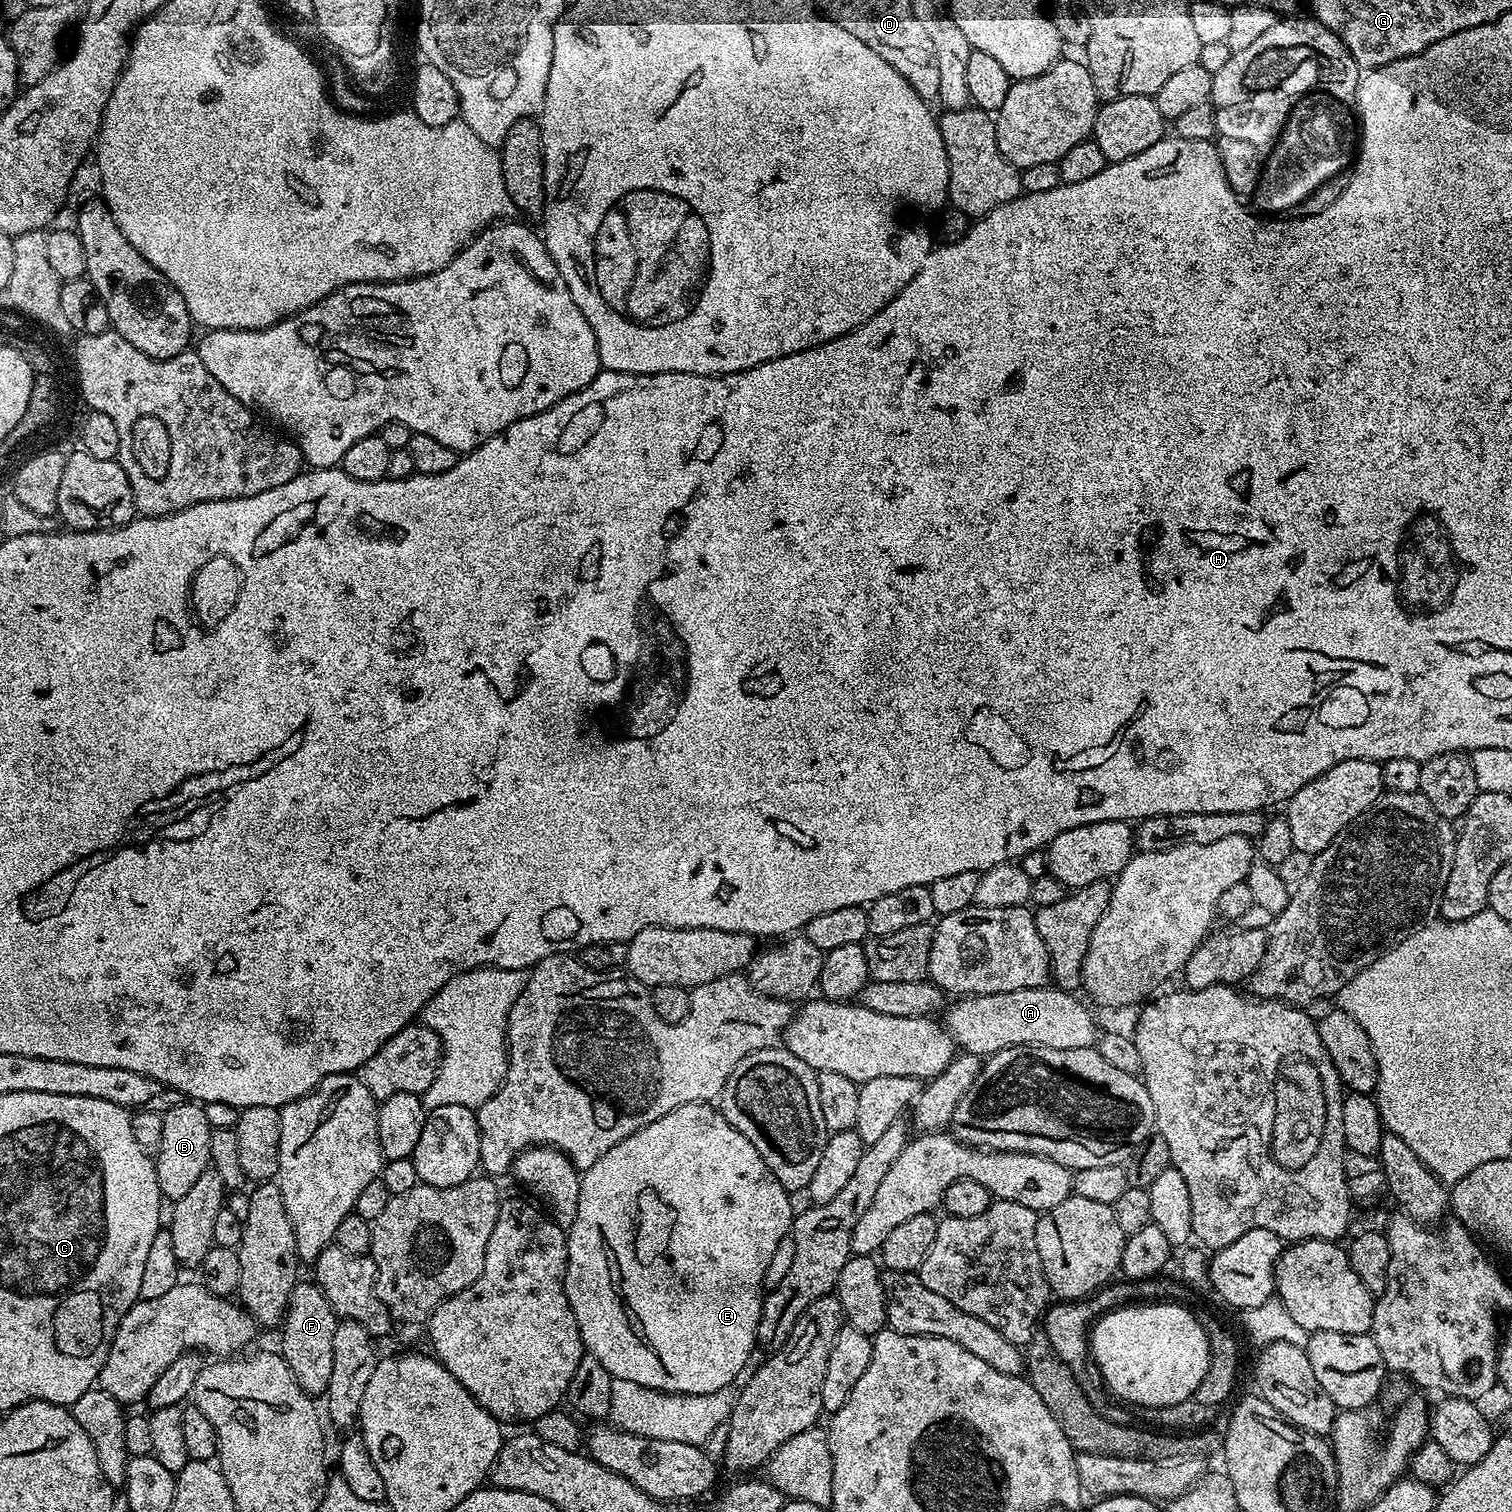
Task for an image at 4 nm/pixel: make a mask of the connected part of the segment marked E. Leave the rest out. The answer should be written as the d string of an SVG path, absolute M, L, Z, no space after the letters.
M708 1102L678 1106L678 1110L670 1110L670 1114L658 1118L658 1122L650 1122L650 1126L642 1126L642 1130L630 1134L630 1138L622 1138L622 1142L618 1142L618 1146L610 1146L610 1150L606 1150L606 1154L602 1154L602 1158L598 1158L598 1162L594 1162L594 1166L583 1169L580 1177L580 1193L578 1194L578 1215L574 1218L574 1226L570 1226L566 1230L568 1265L566 1266L564 1289L566 1290L566 1298L570 1302L570 1310L574 1310L574 1318L578 1322L578 1330L582 1334L585 1353L598 1358L598 1362L602 1362L602 1366L606 1366L606 1370L613 1378L625 1380L626 1382L638 1382L638 1386L646 1386L659 1392L673 1392L674 1394L689 1396L690 1394L712 1394L729 1387L733 1383L731 1380L747 1366L748 1359L752 1356L752 1347L757 1347L758 1344L756 1328L760 1324L760 1315L764 1309L764 1298L766 1295L764 1275L767 1274L768 1267L772 1264L772 1255L779 1250L780 1243L783 1240L785 1243L786 1237L792 1230L794 1207L792 1208L791 1202L788 1201L788 1196L790 1196L789 1189L782 1187L778 1182L778 1178L774 1178L774 1174L768 1169L766 1162L762 1162L758 1150L754 1150L754 1146L750 1146L750 1142L746 1138L742 1138L742 1134L738 1134L738 1130L734 1130L734 1126L730 1126L730 1122L726 1122L723 1114Z

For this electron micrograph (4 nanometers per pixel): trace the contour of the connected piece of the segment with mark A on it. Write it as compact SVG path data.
M1055 986L985 996L965 996L953 999L953 1004L951 1001L947 1005L942 1023L948 1029L953 1045L969 1056L987 1058L1001 1052L1003 1048L1091 1048L1097 1043L1098 1029L1096 1030L1096 1024L1088 1013L1089 1005L1084 1005L1076 998L1073 993Z

